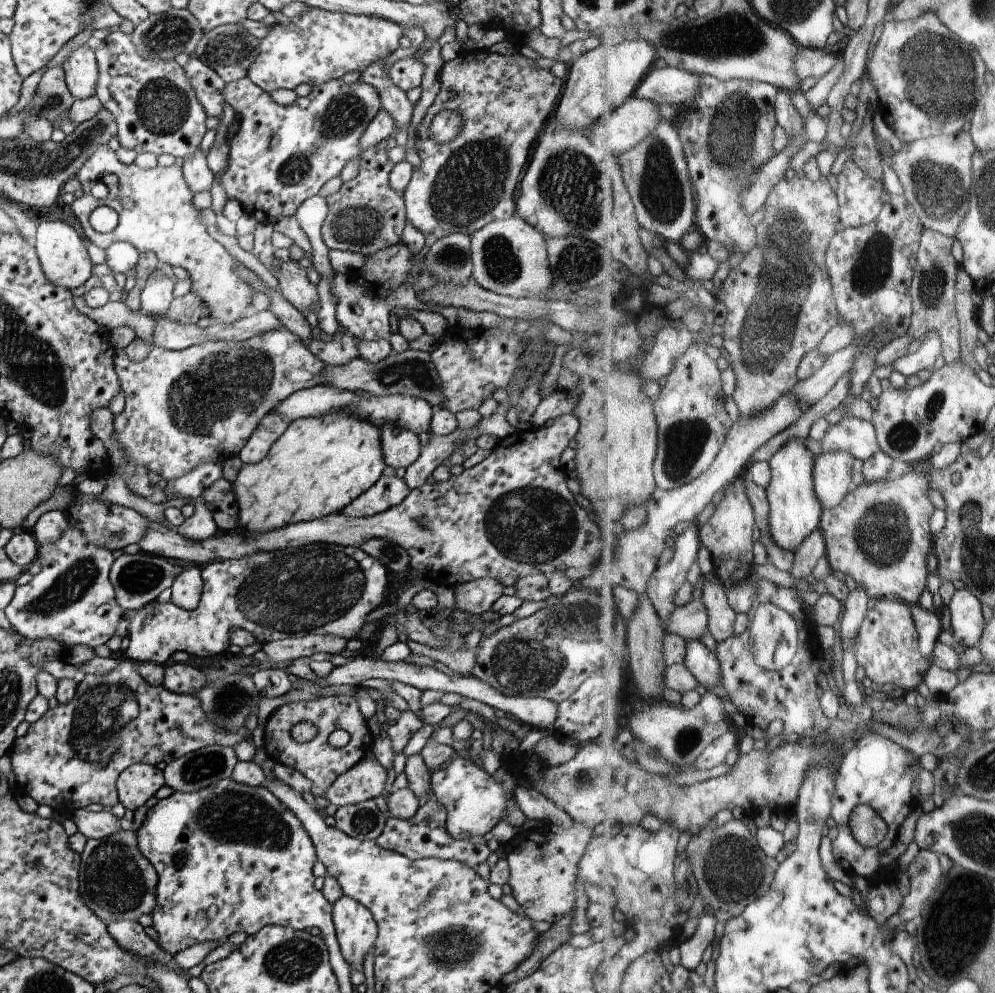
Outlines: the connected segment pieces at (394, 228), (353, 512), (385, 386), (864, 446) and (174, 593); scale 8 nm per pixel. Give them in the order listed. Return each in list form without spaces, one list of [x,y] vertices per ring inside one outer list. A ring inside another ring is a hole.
[[[377,144],[367,148],[361,154],[358,174],[352,180],[343,182],[342,188],[338,192],[325,198],[328,205],[328,214],[321,226],[324,245],[329,249],[363,254],[368,257],[383,248],[401,242],[403,230],[408,222],[404,197],[402,193],[395,191],[389,183],[389,174],[393,166],[393,162],[388,158],[388,150],[378,148]]]
[[[382,475],[366,492],[355,498],[340,513],[349,517],[372,516],[399,505],[412,489],[397,475]]]
[[[411,348],[401,353],[392,352],[384,360],[377,363],[356,357],[342,366],[327,365],[325,380],[322,384],[343,391],[358,392],[358,390],[364,390],[376,396],[406,395],[421,398],[433,408],[440,407],[445,401],[443,382],[431,359],[431,353]]]
[[[857,417],[842,419],[831,428],[829,435],[822,441],[824,452],[837,450],[851,450],[859,459],[867,461],[883,450],[877,426],[873,421],[862,420]]]
[[[192,567],[189,570],[183,570],[182,574],[179,574],[173,582],[171,586],[171,602],[191,611],[198,608],[202,593],[201,567]]]

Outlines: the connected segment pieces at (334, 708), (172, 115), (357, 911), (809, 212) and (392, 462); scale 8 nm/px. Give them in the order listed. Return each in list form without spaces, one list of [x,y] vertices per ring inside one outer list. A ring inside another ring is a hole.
[[[345,695],[284,703],[267,718],[264,727],[262,750],[275,763],[284,764],[304,774],[312,782],[310,792],[314,796],[325,796],[326,789],[334,779],[366,757],[373,748],[374,738],[370,733],[367,720],[360,712],[358,701],[354,697]],[[298,722],[311,722],[316,726],[318,728],[316,738],[304,744],[292,740],[290,730]],[[336,729],[342,729],[350,735],[350,741],[346,746],[332,747],[328,744],[328,736]]]
[[[120,30],[95,43],[94,51],[99,68],[95,95],[102,101],[104,108],[115,116],[119,128],[117,137],[122,147],[139,152],[154,152],[158,156],[171,154],[185,157],[200,146],[207,131],[205,122],[208,114],[199,103],[185,70],[176,61],[149,61],[135,50],[131,37]]]
[[[343,894],[333,904],[333,923],[344,960],[352,967],[364,962],[378,936],[378,925],[369,908]]]
[[[791,175],[786,177],[779,185],[773,188],[772,194],[766,203],[765,209],[768,211],[766,218],[759,224],[758,230],[760,235],[760,244],[751,253],[748,253],[745,259],[739,264],[737,268],[730,272],[726,281],[722,284],[723,290],[727,292],[725,304],[728,306],[730,313],[726,323],[724,324],[725,348],[728,351],[729,359],[733,361],[730,365],[737,370],[739,376],[739,385],[735,392],[734,399],[740,407],[741,414],[755,415],[761,413],[763,410],[770,408],[773,404],[779,402],[780,399],[786,396],[787,392],[793,391],[797,384],[802,380],[799,375],[801,364],[804,357],[815,348],[823,344],[825,336],[840,324],[840,309],[838,299],[835,293],[835,284],[833,281],[830,267],[828,266],[828,253],[831,250],[831,244],[834,242],[836,236],[839,235],[838,224],[843,222],[842,203],[839,192],[828,176],[823,176],[817,180],[812,180],[809,176],[801,177]]]
[[[385,425],[381,432],[381,451],[388,466],[406,468],[419,457],[420,441],[409,430]]]

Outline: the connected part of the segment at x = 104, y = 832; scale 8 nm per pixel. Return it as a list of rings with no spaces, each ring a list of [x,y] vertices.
[[[80,809],[71,817],[76,823],[76,828],[88,841],[108,838],[127,826],[124,820],[106,811],[87,812],[85,809]]]

